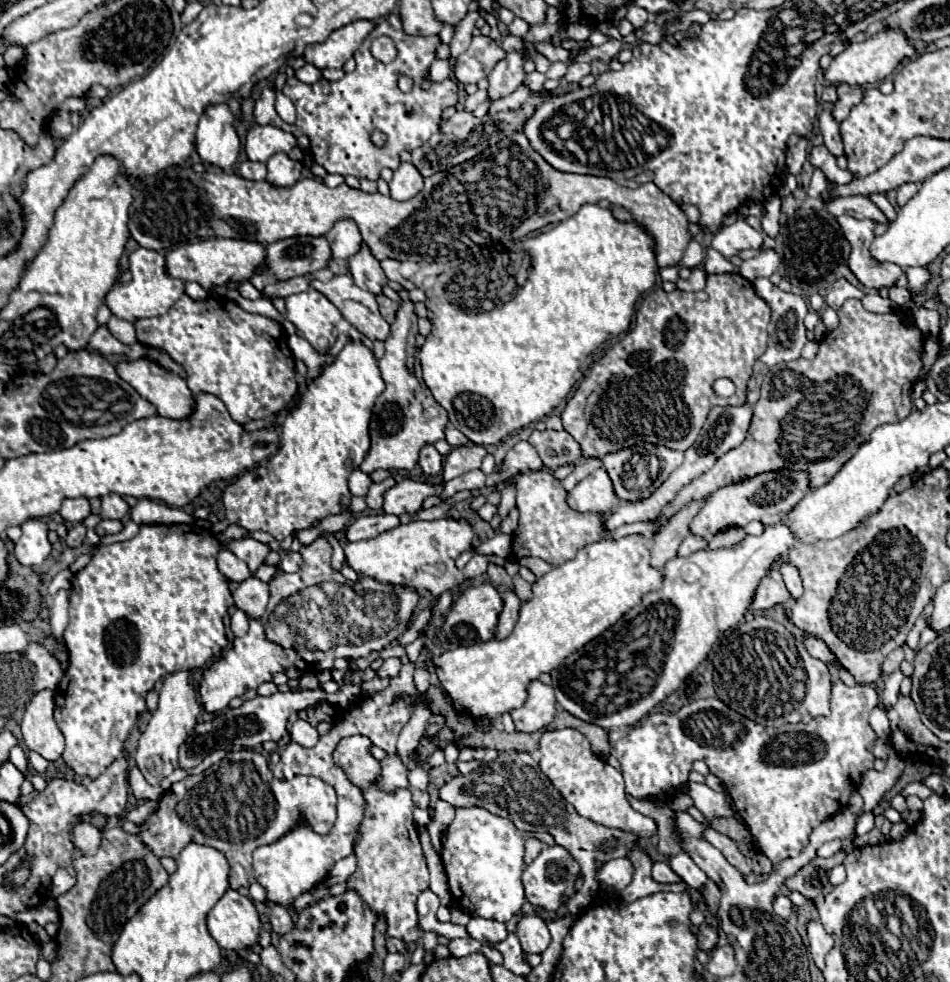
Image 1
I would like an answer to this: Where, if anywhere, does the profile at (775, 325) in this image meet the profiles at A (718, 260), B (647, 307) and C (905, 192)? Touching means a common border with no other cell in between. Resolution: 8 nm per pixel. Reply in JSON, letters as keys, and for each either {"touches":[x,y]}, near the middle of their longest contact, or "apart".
{"A":"apart","B":{"touches":[767,334]},"C":"apart"}

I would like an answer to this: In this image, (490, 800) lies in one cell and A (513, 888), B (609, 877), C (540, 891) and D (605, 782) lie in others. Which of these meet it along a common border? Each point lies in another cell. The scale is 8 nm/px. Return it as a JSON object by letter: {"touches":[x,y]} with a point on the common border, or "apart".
{"A":{"touches":[480,807]},"B":{"touches":[603,864]},"C":{"touches":[580,872]},"D":{"touches":[575,807]}}

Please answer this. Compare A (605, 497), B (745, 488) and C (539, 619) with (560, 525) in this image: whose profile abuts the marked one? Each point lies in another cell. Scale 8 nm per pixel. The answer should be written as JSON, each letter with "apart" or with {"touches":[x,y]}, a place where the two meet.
{"A":{"touches":[581,512]},"B":"apart","C":{"touches":[578,552]}}

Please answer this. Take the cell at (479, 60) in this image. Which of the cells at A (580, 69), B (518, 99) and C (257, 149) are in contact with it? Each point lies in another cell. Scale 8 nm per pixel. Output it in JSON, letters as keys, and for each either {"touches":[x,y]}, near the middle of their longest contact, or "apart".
{"A":"apart","B":"apart","C":"apart"}

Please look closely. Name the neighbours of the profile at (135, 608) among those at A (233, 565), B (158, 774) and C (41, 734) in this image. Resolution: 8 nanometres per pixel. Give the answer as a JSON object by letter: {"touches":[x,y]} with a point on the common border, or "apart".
{"A":{"touches":[217,565]},"B":{"touches":[181,669]},"C":{"touches":[57,725]}}

